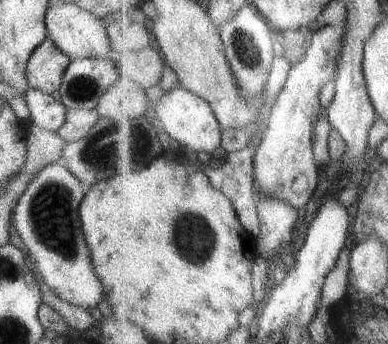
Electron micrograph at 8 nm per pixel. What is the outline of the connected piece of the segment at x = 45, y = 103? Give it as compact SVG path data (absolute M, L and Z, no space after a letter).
M33 88L25 91L23 98L29 110L29 121L43 129L57 132L64 122L66 107L51 94Z

